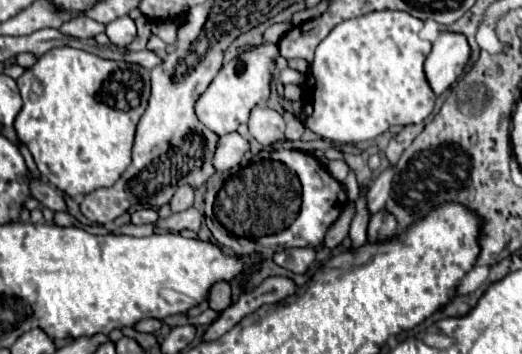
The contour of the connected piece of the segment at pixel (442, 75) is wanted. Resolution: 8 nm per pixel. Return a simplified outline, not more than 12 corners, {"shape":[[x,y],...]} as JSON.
{"shape":[[444,31],[424,63],[436,95],[462,75],[472,49],[462,33]]}

